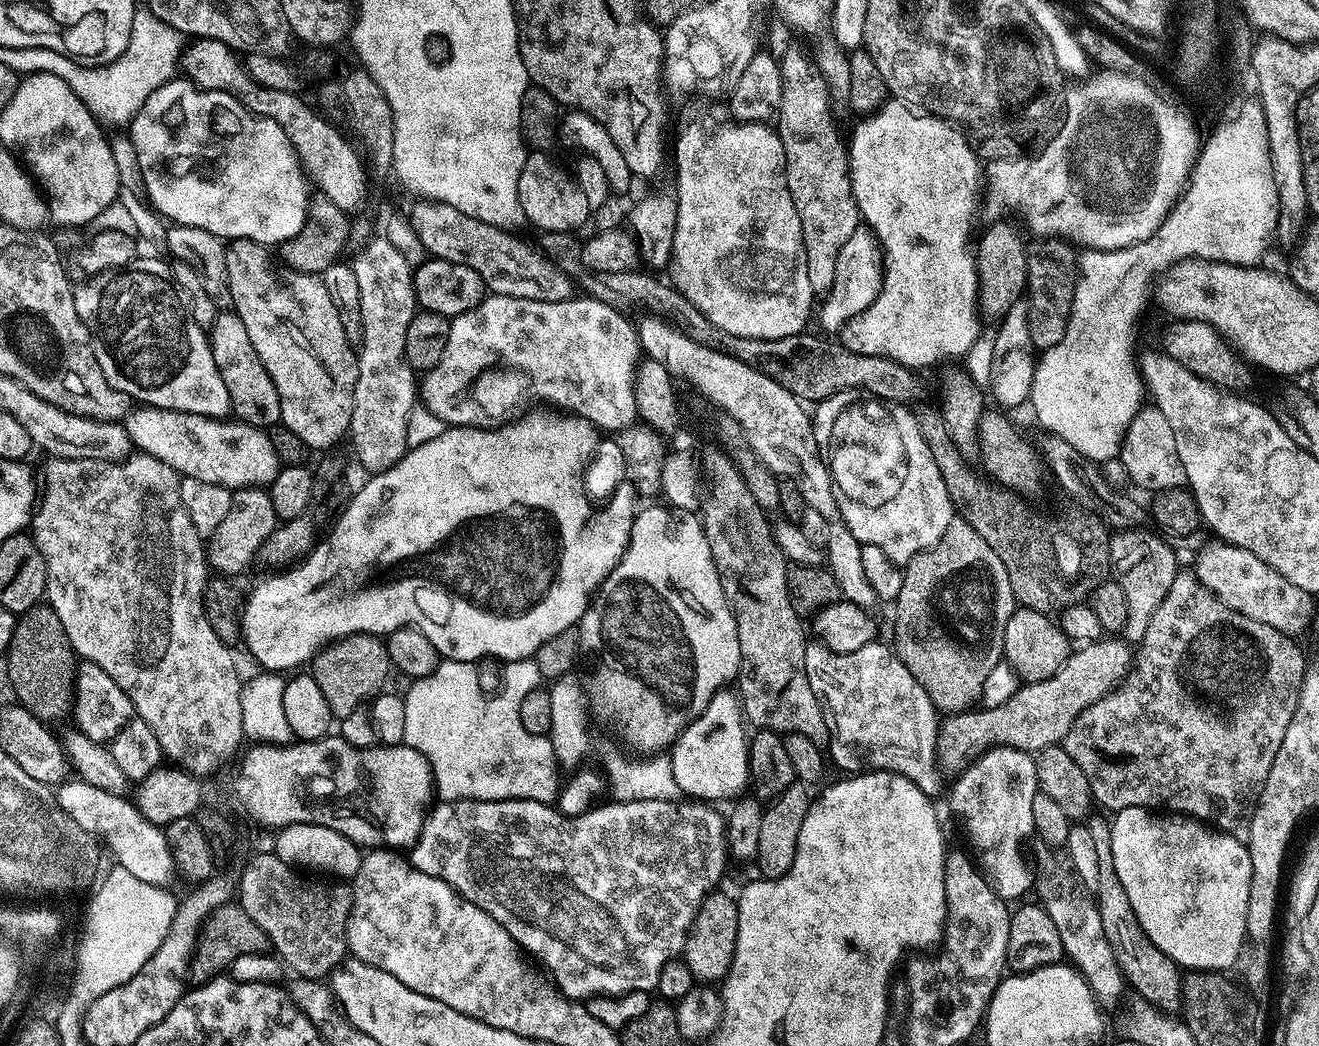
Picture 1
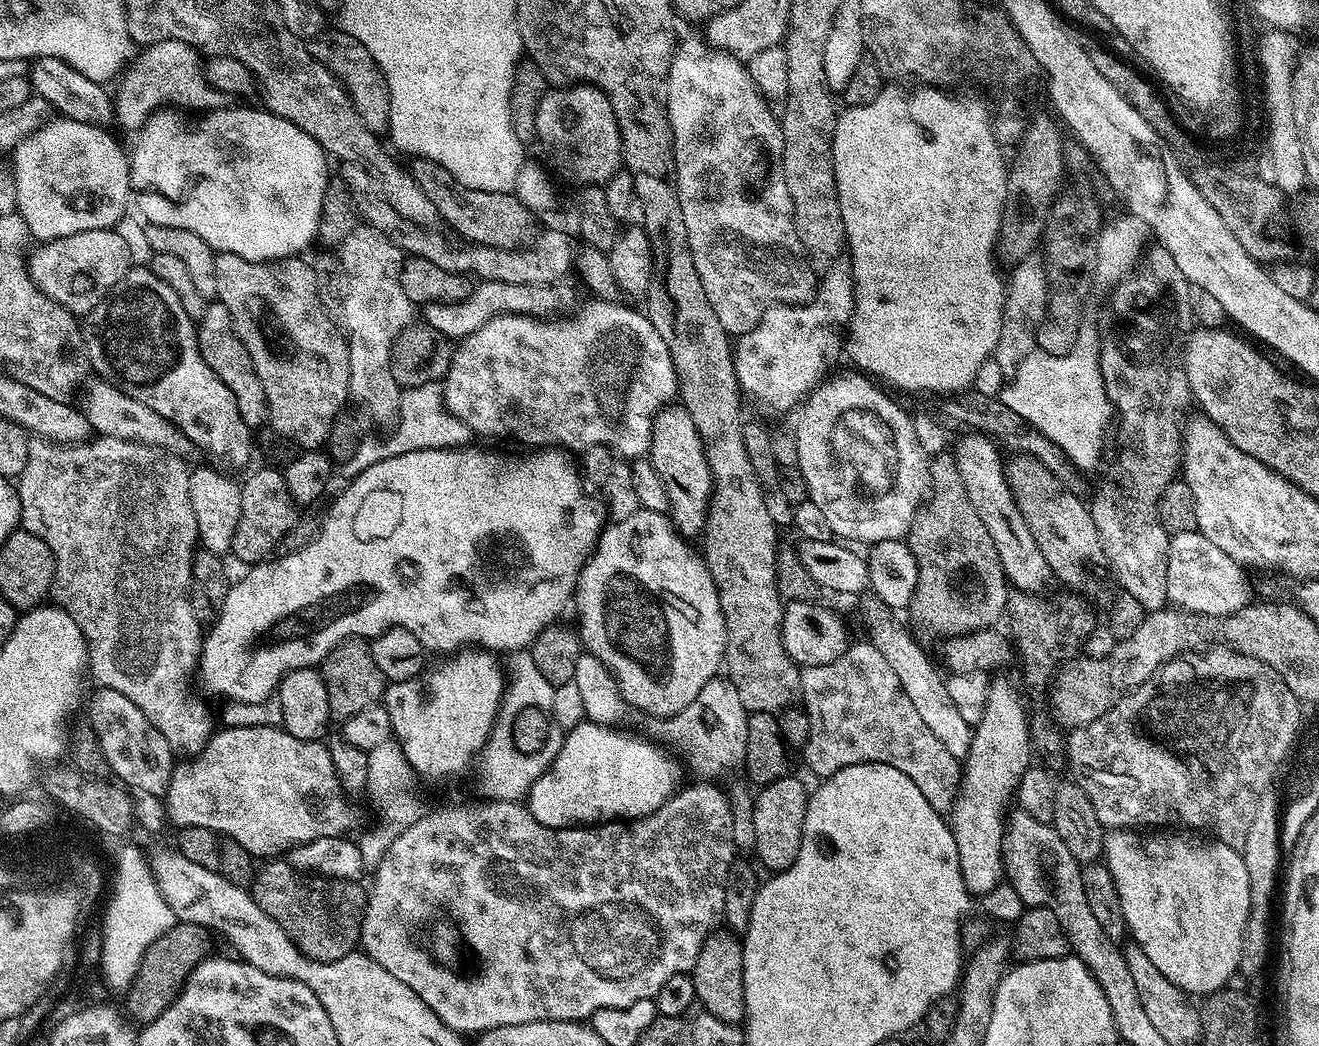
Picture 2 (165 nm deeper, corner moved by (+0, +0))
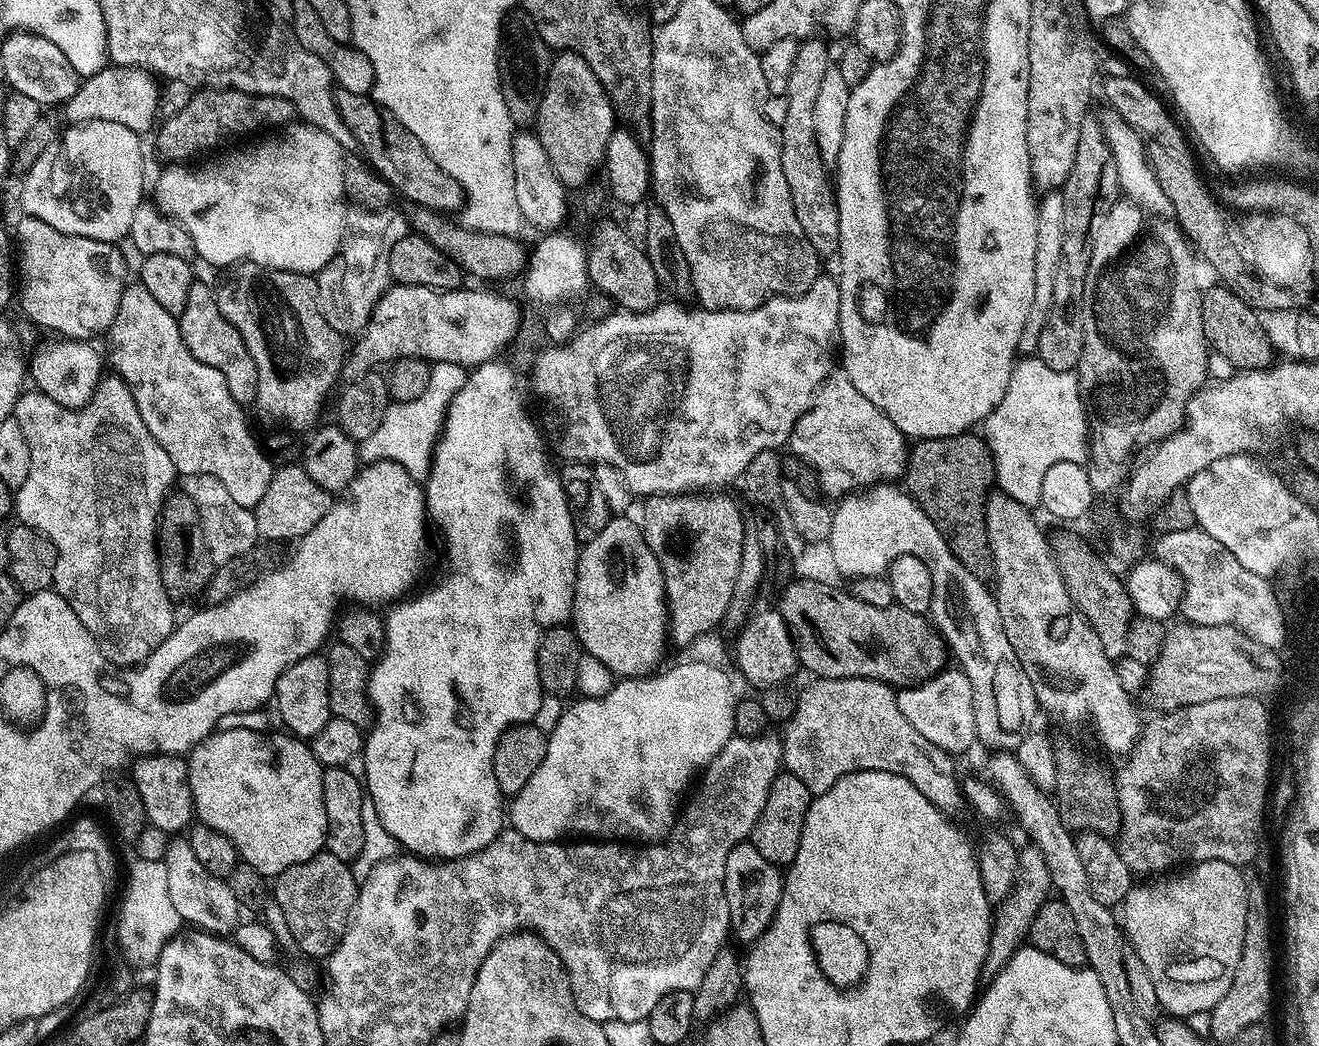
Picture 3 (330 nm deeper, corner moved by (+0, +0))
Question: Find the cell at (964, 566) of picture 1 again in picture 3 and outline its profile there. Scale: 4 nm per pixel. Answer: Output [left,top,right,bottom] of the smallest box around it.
[902,431,996,574]

